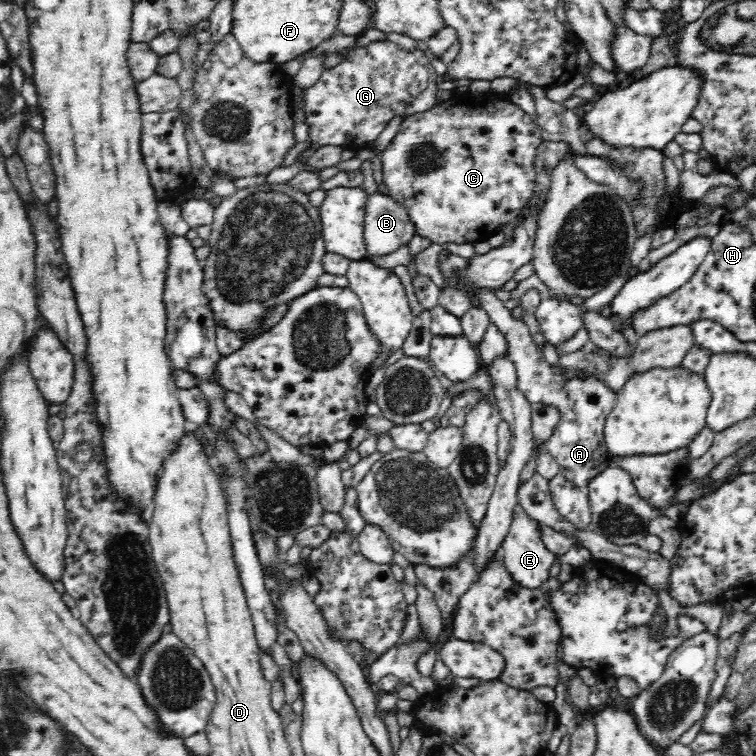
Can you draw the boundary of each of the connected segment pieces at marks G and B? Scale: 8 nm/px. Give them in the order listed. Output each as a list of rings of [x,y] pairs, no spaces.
[[[376,40],[362,48],[350,49],[340,64],[336,64],[334,68],[326,68],[318,82],[306,88],[304,110],[306,124],[309,126],[307,142],[312,145],[309,151],[318,150],[326,145],[357,150],[370,147],[392,122],[392,118],[402,114],[410,102],[414,102],[418,95],[426,91],[432,69],[430,58],[419,47],[416,50],[404,50],[390,40]]]
[[[367,194],[364,204],[363,239],[368,256],[386,256],[406,246],[416,236],[404,204],[388,194]]]

